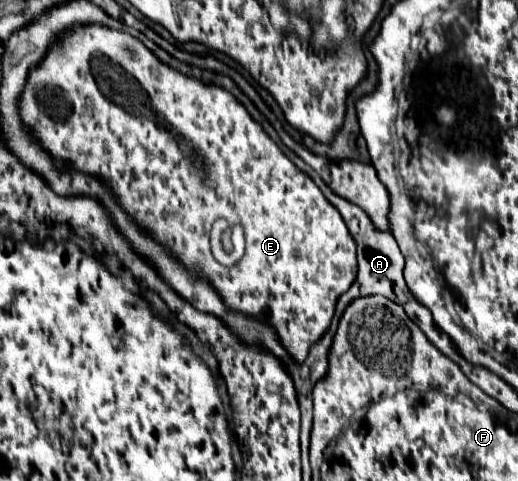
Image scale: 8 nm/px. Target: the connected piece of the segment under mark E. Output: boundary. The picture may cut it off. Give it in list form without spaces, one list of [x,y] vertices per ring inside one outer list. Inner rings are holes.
[[[85,26],[85,28],[75,28],[73,32],[65,34],[63,40],[53,46],[49,50],[49,56],[45,56],[43,64],[39,64],[31,76],[29,76],[29,86],[25,88],[25,96],[21,98],[21,114],[23,120],[33,128],[35,138],[41,140],[41,144],[57,158],[57,160],[65,160],[71,166],[75,166],[81,172],[87,174],[97,174],[101,176],[111,190],[117,194],[121,206],[143,226],[147,228],[155,240],[159,240],[161,244],[165,244],[185,266],[189,266],[189,270],[207,276],[209,280],[213,280],[213,286],[217,288],[217,292],[221,292],[223,300],[227,302],[227,306],[231,306],[233,310],[241,310],[247,314],[255,314],[259,318],[269,320],[277,332],[279,338],[283,342],[283,346],[287,348],[287,352],[303,362],[307,352],[309,352],[309,344],[313,344],[313,340],[319,340],[323,336],[323,332],[329,328],[329,320],[333,318],[333,304],[337,300],[337,296],[341,296],[341,292],[345,292],[349,288],[349,284],[353,284],[353,276],[357,274],[357,260],[355,260],[355,242],[349,236],[339,212],[327,202],[327,198],[323,198],[321,190],[317,188],[317,184],[305,176],[305,172],[299,172],[289,158],[285,158],[285,154],[279,150],[279,146],[263,132],[263,128],[251,120],[249,112],[245,112],[245,108],[241,110],[241,104],[237,104],[237,100],[233,100],[233,96],[229,96],[229,92],[225,92],[223,88],[213,88],[213,86],[205,86],[199,84],[199,80],[187,78],[179,72],[175,72],[173,68],[165,66],[163,62],[159,62],[137,38],[125,34],[125,32],[117,32],[117,30],[109,30],[109,28],[101,28],[101,26]],[[99,52],[99,80],[97,80],[97,72],[93,70],[93,62],[97,58]],[[211,124],[219,124],[219,128],[223,128],[221,132],[225,136],[211,136],[215,132],[211,132],[205,126]],[[225,218],[229,222],[229,228],[233,228],[235,224],[239,224],[245,232],[245,254],[239,262],[235,262],[233,266],[223,266],[215,260],[215,256],[211,254],[211,246],[209,246],[209,232],[215,220]]]

